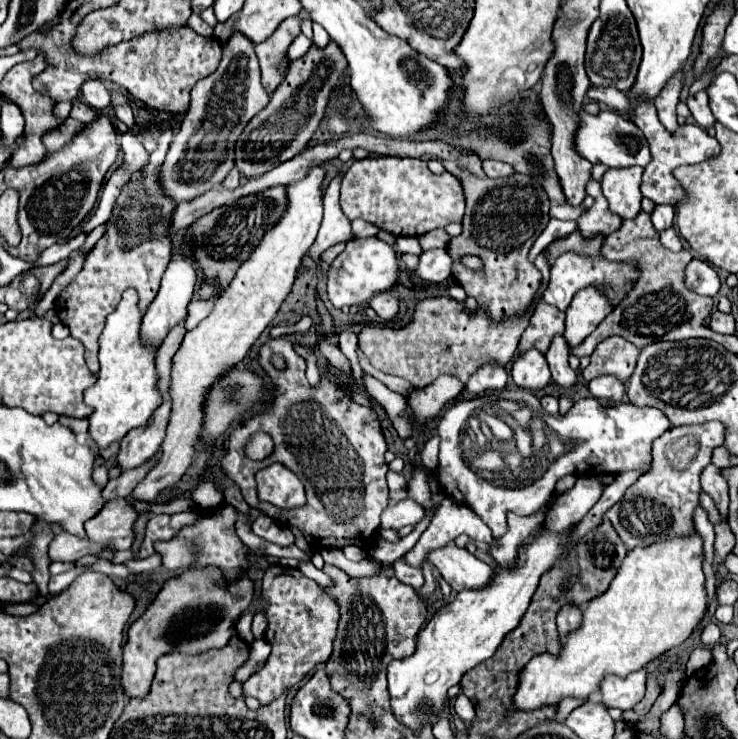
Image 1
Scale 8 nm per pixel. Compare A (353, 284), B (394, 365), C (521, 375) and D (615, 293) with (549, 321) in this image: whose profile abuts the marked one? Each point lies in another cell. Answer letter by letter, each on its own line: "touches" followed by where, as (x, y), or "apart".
A: apart
B: touches (521, 334)
C: touches (532, 349)
D: touches (552, 305)

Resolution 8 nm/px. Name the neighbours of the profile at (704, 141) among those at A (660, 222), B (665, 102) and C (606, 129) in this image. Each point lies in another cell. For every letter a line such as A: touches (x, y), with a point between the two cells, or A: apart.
A: touches (666, 204)
B: touches (663, 124)
C: touches (645, 138)

